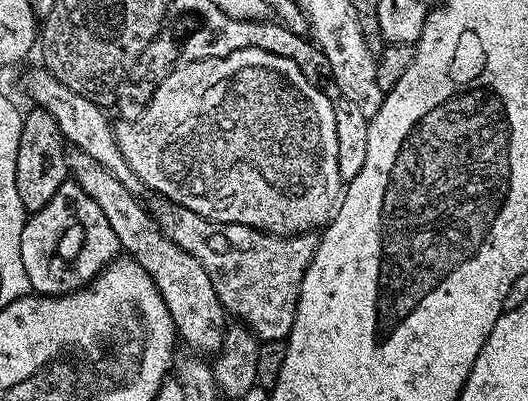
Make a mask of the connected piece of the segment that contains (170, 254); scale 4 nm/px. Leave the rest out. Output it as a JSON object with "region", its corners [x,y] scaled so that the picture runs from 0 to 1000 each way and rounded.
{"region":[[[133,369],[125,387],[136,449],[193,524],[231,623],[258,648],[294,701],[318,776],[326,783],[337,843],[369,873],[364,878],[381,885],[392,883],[388,878],[396,878],[398,885],[411,883],[426,838],[430,778],[400,708],[398,683],[383,656],[316,594],[290,544],[288,529],[278,516],[267,516],[265,494],[248,484],[237,461],[229,461],[212,441],[180,392],[170,392],[146,369]]]}

